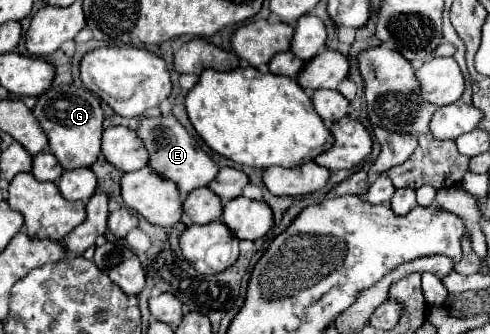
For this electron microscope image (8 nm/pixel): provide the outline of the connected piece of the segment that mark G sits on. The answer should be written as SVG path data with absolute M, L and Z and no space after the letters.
M75 85L49 87L43 95L37 97L33 115L49 139L49 151L59 159L63 169L91 167L95 163L101 151L101 133L105 117L99 99L91 91Z

